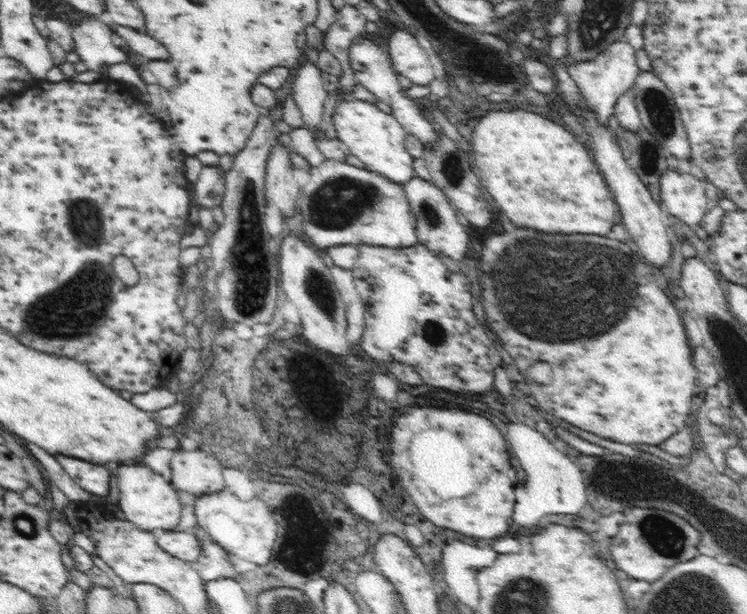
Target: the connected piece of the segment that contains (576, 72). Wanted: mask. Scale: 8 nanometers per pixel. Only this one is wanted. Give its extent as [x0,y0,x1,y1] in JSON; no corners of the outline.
[565,40,642,124]

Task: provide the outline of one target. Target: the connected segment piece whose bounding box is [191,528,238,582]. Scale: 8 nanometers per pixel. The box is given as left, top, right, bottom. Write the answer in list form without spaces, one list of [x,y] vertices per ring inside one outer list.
[[[196,528],[194,536],[201,544],[201,551],[200,556],[191,565],[202,576],[202,580],[206,580],[206,582],[216,580],[216,578],[238,580],[238,572],[230,564],[228,554],[206,534],[206,531],[202,528]]]

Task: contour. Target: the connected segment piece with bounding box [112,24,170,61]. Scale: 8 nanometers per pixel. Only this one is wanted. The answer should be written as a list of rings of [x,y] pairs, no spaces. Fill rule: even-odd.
[[[116,24],[112,25],[112,29],[136,54],[149,58],[149,60],[168,61],[170,59],[168,49],[148,33]]]

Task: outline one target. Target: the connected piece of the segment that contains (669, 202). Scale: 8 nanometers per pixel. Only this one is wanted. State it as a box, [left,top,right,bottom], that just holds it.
[659,170,711,225]

